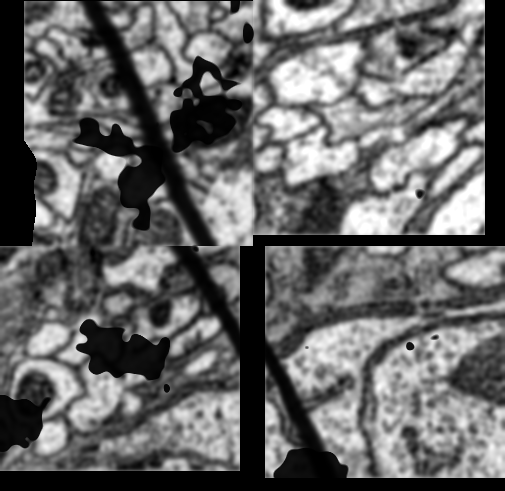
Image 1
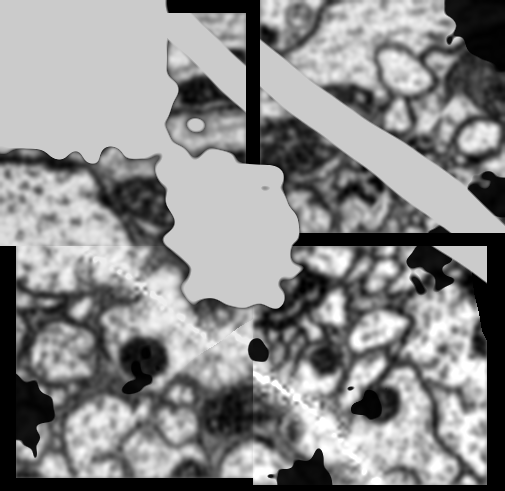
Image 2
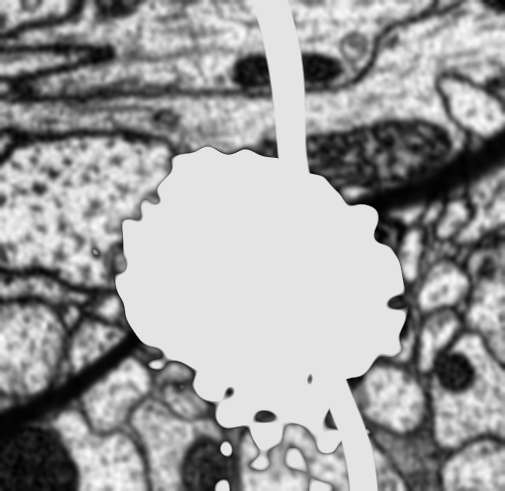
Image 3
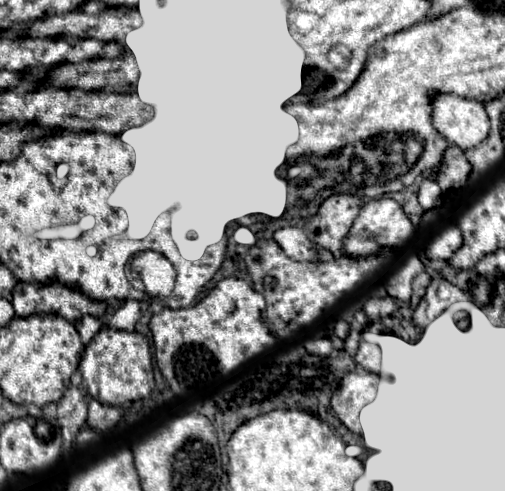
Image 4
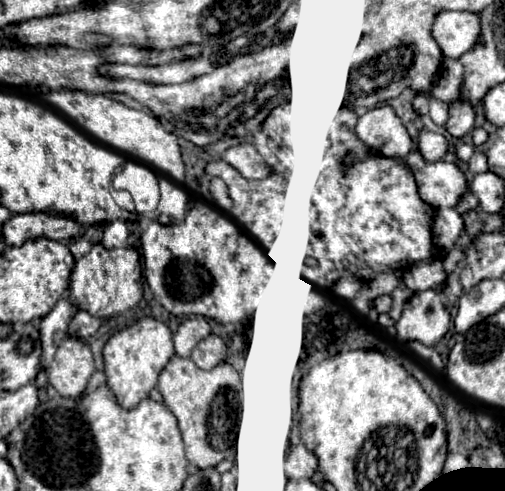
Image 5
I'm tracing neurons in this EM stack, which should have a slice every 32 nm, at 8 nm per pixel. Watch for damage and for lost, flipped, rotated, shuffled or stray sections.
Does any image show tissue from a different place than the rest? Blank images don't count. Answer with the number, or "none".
1

